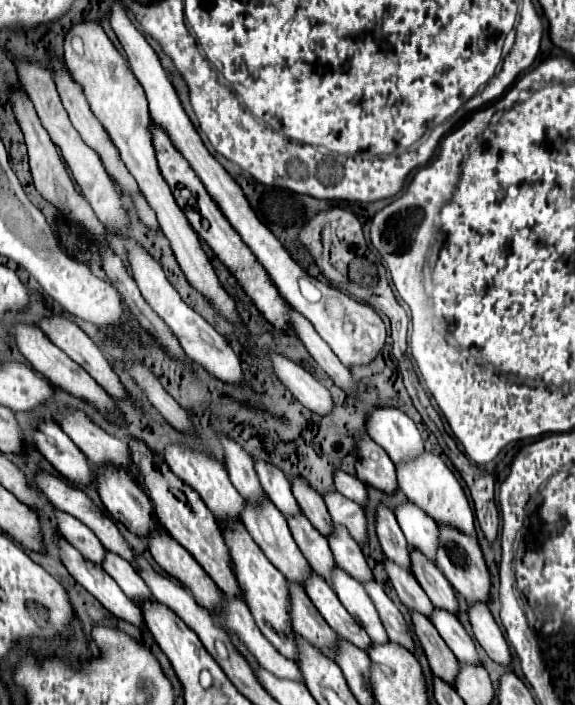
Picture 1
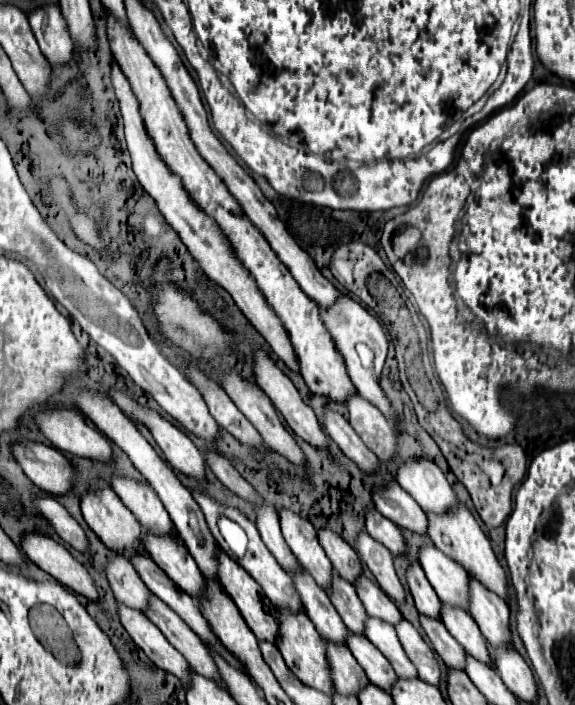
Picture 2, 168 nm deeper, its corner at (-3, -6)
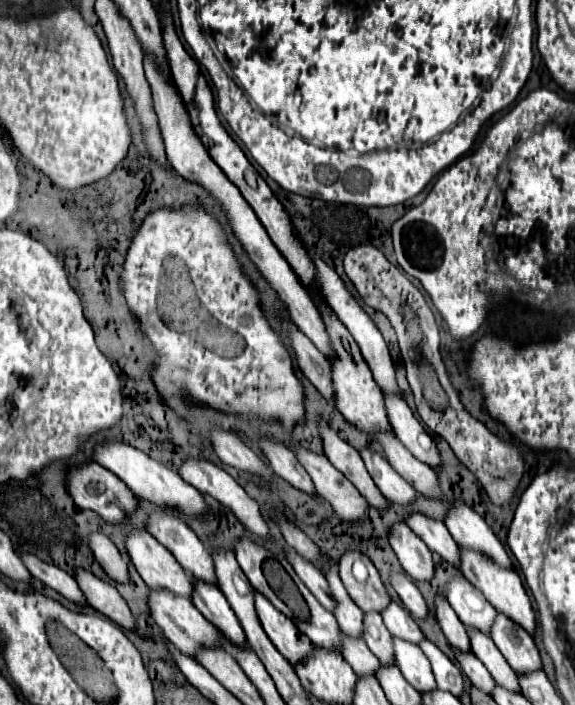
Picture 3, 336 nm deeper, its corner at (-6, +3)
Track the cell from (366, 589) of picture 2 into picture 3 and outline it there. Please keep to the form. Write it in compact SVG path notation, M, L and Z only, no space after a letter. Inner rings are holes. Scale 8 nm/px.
M389 601L389 605L381 611L381 617L383 617L391 635L401 637L401 639L409 639L411 643L419 643L419 639L423 639L421 629L417 627L417 623L409 615L409 611L403 609L399 603Z

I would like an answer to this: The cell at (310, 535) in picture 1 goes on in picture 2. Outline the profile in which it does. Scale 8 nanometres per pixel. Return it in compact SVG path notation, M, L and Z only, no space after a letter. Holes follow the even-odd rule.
M334 572L334 582L332 582L332 592L330 594L332 594L330 600L332 600L334 608L338 610L338 614L342 616L344 624L354 634L364 634L364 620L368 620L368 614L366 614L360 598L356 596L354 586L348 584L346 580L342 580Z

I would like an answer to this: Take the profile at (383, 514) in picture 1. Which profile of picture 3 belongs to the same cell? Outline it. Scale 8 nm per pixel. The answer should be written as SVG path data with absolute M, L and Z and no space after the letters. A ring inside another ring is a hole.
M437 595L435 597L435 619L441 627L441 631L445 633L445 637L449 639L449 643L457 649L469 651L469 639L467 639L467 629L465 625L459 621L457 613L451 609L451 605L447 603L445 597Z

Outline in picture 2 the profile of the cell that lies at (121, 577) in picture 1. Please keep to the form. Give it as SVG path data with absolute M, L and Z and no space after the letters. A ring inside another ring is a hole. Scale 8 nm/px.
M152 596L146 614L160 628L160 632L174 644L174 648L188 660L190 668L196 674L208 676L224 688L224 680L216 676L216 664L212 664L212 656L208 656L208 648L174 610L170 610L160 598Z

